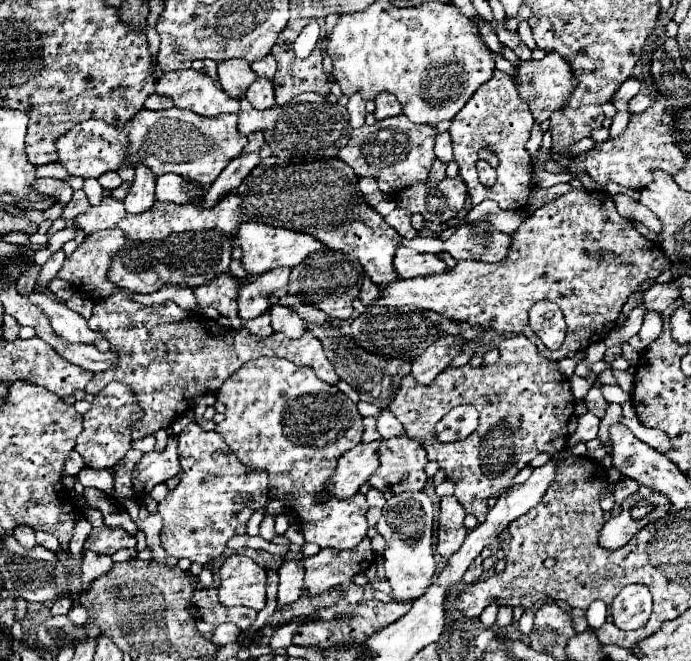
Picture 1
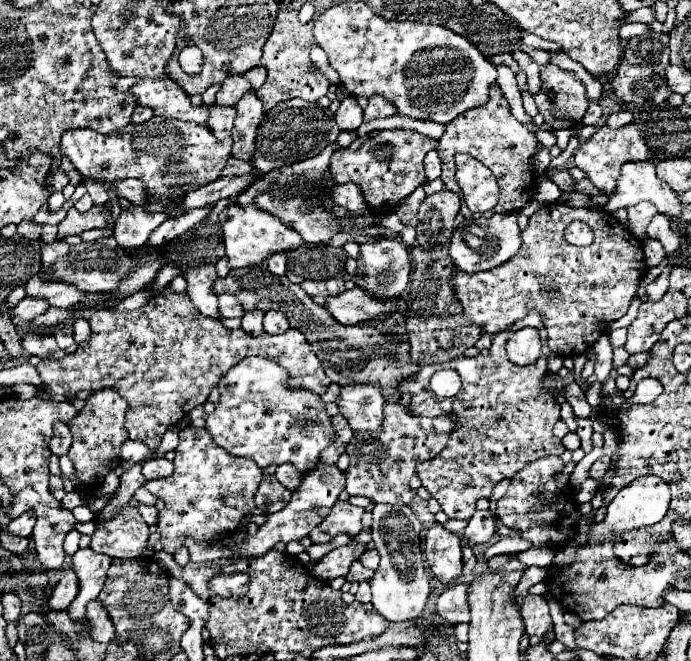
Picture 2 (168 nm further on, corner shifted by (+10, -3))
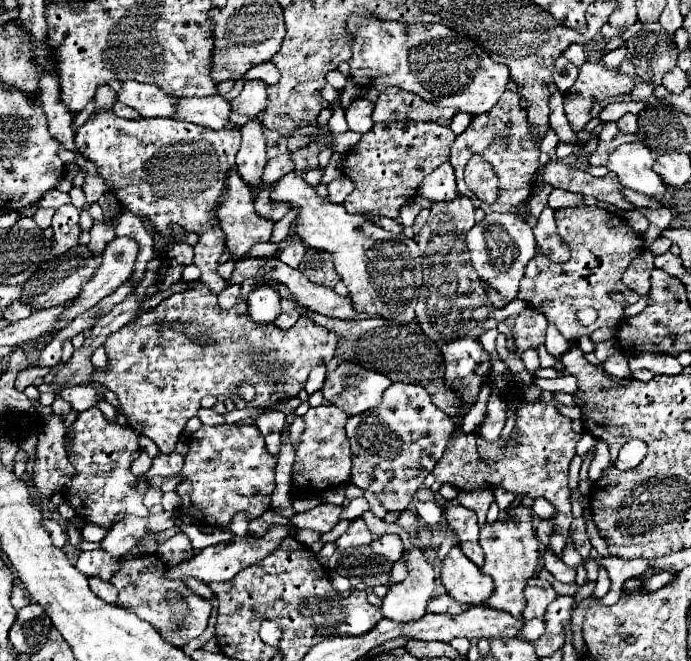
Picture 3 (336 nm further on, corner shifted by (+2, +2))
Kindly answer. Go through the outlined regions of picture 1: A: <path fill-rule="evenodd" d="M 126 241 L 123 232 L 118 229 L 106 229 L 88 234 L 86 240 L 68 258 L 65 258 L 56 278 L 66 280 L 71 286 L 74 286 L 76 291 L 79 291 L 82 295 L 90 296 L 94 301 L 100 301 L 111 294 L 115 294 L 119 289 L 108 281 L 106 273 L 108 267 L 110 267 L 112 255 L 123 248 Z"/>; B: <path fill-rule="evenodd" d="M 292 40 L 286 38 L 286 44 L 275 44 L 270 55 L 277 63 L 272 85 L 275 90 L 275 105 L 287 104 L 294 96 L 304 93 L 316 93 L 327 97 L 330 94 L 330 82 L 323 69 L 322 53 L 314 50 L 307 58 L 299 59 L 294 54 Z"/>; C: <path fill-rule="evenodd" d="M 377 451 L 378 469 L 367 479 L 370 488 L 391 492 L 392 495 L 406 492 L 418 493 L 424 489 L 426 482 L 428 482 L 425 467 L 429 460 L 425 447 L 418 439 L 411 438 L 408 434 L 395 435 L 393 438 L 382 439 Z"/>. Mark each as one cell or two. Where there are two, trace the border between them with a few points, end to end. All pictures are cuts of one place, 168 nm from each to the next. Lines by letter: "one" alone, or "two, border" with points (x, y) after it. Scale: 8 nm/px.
A: one
B: one
C: one

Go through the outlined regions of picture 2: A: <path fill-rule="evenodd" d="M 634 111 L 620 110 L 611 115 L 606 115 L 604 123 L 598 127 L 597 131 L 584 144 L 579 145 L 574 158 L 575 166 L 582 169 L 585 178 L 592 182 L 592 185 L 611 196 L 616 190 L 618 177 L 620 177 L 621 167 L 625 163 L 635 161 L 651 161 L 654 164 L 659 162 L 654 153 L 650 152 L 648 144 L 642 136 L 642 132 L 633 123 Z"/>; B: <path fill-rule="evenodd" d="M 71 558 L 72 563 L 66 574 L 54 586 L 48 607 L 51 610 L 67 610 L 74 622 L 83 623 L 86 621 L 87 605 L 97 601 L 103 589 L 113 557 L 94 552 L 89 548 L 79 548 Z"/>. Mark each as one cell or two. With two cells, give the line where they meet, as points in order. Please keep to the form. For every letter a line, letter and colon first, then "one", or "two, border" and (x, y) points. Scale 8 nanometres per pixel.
A: two, border (632, 122), (627, 122), (617, 128), (604, 123)
B: two, border (68, 568), (76, 576), (77, 592), (66, 607), (67, 609)

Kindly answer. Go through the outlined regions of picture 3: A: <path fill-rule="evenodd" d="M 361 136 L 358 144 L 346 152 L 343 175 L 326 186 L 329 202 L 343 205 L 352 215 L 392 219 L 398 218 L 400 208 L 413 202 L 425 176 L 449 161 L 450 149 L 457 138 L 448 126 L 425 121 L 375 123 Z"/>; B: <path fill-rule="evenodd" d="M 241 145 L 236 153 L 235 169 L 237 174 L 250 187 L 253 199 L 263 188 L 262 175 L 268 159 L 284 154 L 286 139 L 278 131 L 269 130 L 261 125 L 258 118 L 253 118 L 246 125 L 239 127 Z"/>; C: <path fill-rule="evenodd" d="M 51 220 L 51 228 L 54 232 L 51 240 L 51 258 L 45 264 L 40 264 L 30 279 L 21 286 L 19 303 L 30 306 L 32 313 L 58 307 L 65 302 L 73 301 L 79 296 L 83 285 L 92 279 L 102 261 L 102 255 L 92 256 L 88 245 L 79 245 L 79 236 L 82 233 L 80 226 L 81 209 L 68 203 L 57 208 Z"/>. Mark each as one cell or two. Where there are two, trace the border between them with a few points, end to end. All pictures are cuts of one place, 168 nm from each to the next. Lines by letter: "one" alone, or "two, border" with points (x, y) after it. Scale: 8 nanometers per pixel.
A: two, border (342, 175), (346, 176), (352, 183), (352, 189), (342, 202), (343, 204)
B: two, border (261, 125), (260, 129), (266, 143), (265, 151), (269, 158)
C: two, border (78, 245), (76, 244), (66, 252), (51, 257)

